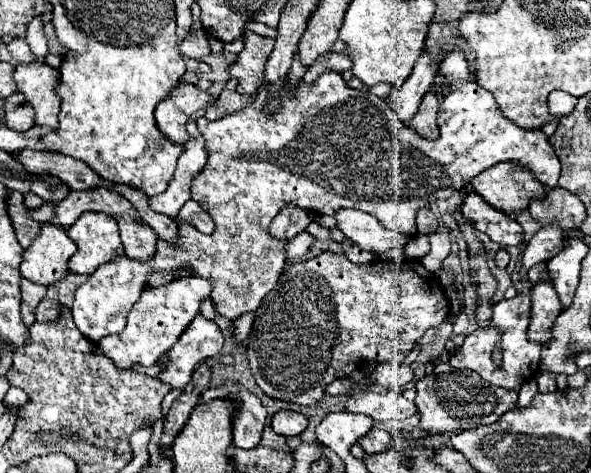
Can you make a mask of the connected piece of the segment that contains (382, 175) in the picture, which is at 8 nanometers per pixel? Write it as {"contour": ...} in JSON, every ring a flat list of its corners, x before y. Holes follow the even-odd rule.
{"contour":[[326,70,324,74,320,74,320,76,316,78,314,84,304,84,302,80,298,82,296,88,292,88,292,86,288,86,288,84,290,84,290,78,286,76,286,78,284,78,284,84,282,84,282,88,280,88,280,106,278,106,274,112,266,112,266,102,270,100,270,84,268,84,266,80,262,82,262,86,258,88,256,100,244,110,244,136,238,136,238,124,226,124,228,116,222,118,220,122,210,122,210,120,206,120,206,118,198,118,198,120,196,120,198,130,200,130,200,134,206,138,206,144,208,144,208,158,210,158,210,160,208,160,206,166,208,166,208,170,210,170,210,168,214,170,214,216,212,216,212,220,214,220,214,226,216,226,216,228,214,228,212,234,200,234,193,226,181,224,179,225,177,243,174,245,168,244,167,242,164,242,164,240,158,239,156,243,156,254,154,254,152,258,148,258,146,262,136,262,136,260,130,260,126,254,120,254,120,256,112,258,112,262,100,266,94,274,90,274,88,280,76,290,74,296,75,300,71,307,71,313,76,327,89,340,98,342,104,336,108,336,108,334,122,332,124,320,126,320,126,314,128,314,128,308,132,308,132,304,136,304,136,300,140,298,140,292,144,292,144,284,146,284,146,278,148,278,148,272,150,272,150,270,170,272,174,278,178,278,178,276,180,276,178,272,180,272,182,268,190,268,196,276,202,276,202,278,212,280,212,296,210,296,210,298,212,298,212,302,216,304,216,312,218,312,218,314,222,314,224,318,238,318,238,316,242,316,242,314,246,314,246,312,254,312,254,310,260,306,262,298,274,288,274,284,276,284,276,280,278,280,278,276,280,276,280,272,282,272,282,268,284,268,284,264,286,264,286,260,288,260,288,258,286,258,286,240,274,238,274,236,270,236,270,232,268,232,268,226,270,226,272,218,274,218,276,212,280,212,280,208,282,208,284,204,288,204,288,202,294,202,296,206,306,208,306,210,312,210,312,212,316,212,316,214,326,214,326,212,330,210,330,216,334,216,334,214,336,214,338,210,342,210,342,208,364,210,364,212,376,216,378,222,380,222,384,228,402,232,402,234,406,234,406,236,414,236,414,234,416,234,416,212,418,212,424,204,428,204,430,200,450,198,450,196,454,194,454,190,464,188,464,184,466,184,468,180,472,180,476,174,480,174,482,170,492,168,492,166,496,166,496,164,500,164,500,162,514,162,516,166,530,170,530,172,532,172,544,186,548,186,548,188,556,188,556,186,558,186,560,162,556,160,556,154,554,154,554,150,552,150,552,146,550,146,550,142,548,142,548,136,546,136,542,130,540,130,540,132,524,132,522,128,516,128,516,124,512,124,510,120,502,120,500,112,496,112,496,102,492,100,492,94,488,94,488,92,486,92,484,88,480,88,476,82,470,82,470,80,454,80,454,82,450,84,450,88,452,88,450,92,452,92,452,94,448,94,448,96,442,100,442,110,440,110,440,138,438,138,438,140,426,140,426,138,418,136,412,128,408,128,404,122,398,120,398,116,388,108,388,102,386,102,386,100,382,100,382,98,378,98,378,96,374,96,374,94,370,94,370,92,358,92,358,90,348,88,338,72],[224,172,234,172,234,176,240,178,240,184,236,184,236,186,230,184,230,188,228,188,228,182,226,182,226,184,220,182]]}

